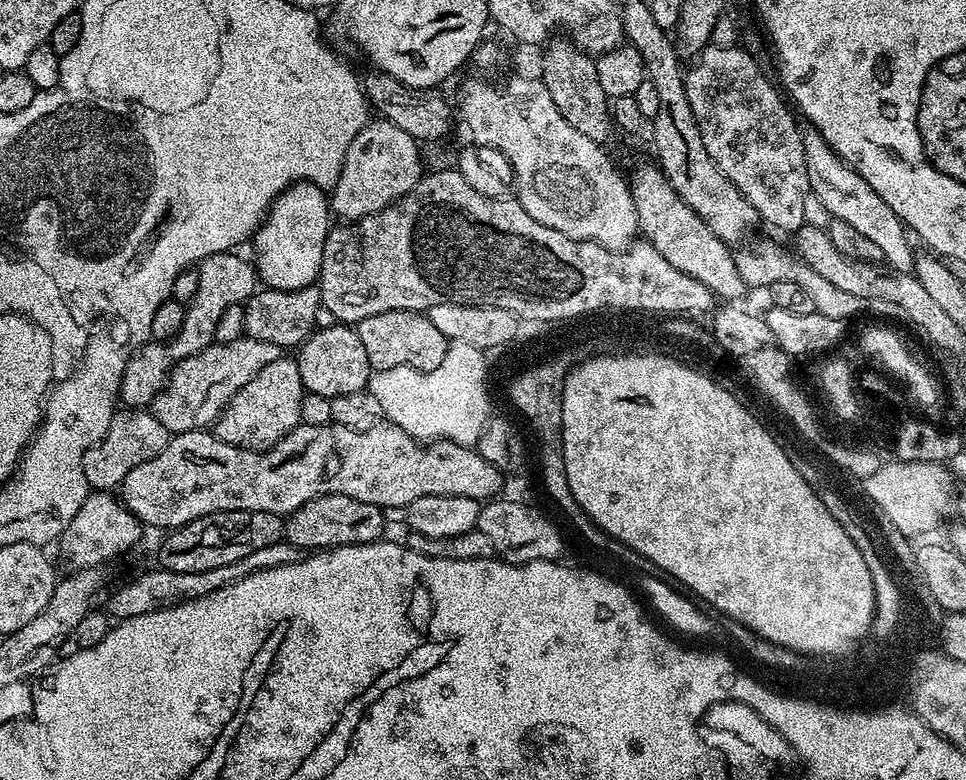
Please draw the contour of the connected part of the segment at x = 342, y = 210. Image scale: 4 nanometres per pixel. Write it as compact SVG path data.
M383 118L369 119L362 130L354 137L354 142L350 142L350 150L346 150L346 158L342 162L342 174L338 182L330 190L330 208L341 221L351 222L361 220L386 206L396 203L407 192L414 190L414 186L419 182L421 176L425 175L424 160L420 157L421 145L406 130L401 130L399 126L394 126L394 122Z

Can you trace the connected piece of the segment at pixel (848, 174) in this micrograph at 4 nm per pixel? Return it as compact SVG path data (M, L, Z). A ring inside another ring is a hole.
M808 126L803 129L804 137L802 146L806 154L806 174L811 195L816 196L830 210L833 220L847 222L854 226L862 238L870 238L870 242L876 243L884 255L883 263L889 268L899 272L912 272L914 268L914 251L908 245L909 229L904 223L874 194L874 190L854 169L843 160L822 138L822 134L815 128Z

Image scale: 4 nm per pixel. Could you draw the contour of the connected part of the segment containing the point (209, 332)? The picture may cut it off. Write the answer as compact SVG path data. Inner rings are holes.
M235 251L210 254L200 261L198 291L184 309L184 325L172 340L149 342L133 352L126 362L126 370L120 383L119 403L128 410L144 410L152 399L164 389L173 368L186 358L198 354L214 343L218 330L218 318L222 310L235 304L243 304L258 290L258 273L251 259L243 260Z

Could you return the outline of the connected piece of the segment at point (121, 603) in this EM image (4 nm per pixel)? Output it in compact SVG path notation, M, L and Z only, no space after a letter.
M283 539L274 542L274 546L262 546L262 550L254 550L254 554L246 554L246 558L238 558L238 562L230 562L230 566L218 566L218 570L182 574L178 570L166 570L156 566L153 567L153 572L144 572L116 589L108 600L106 611L116 622L138 618L159 608L171 608L181 600L197 600L206 594L214 594L214 590L222 590L222 586L233 584L235 580L246 578L258 570L274 570L274 566L286 566L301 559L301 549L295 548L293 544Z

